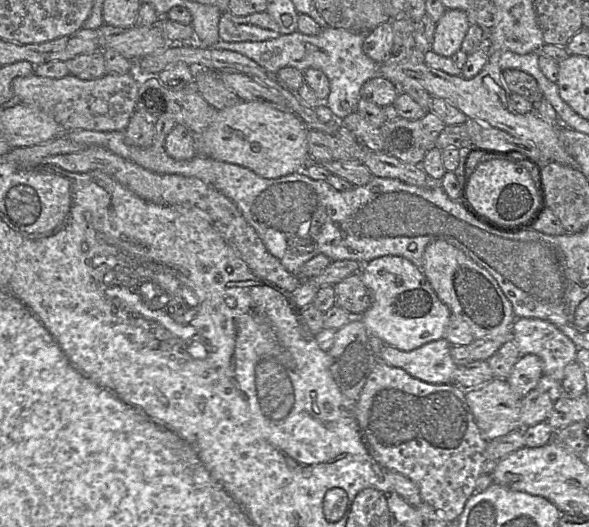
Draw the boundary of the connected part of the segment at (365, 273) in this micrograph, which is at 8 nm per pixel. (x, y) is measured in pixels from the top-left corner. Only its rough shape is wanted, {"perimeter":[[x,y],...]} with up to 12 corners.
{"perimeter":[[400,256],[362,264],[370,336],[412,351],[452,314]]}

